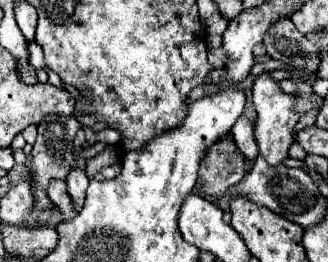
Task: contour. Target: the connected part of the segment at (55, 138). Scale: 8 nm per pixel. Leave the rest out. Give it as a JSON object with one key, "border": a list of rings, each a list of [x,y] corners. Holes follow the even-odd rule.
{"border":[[[50,115],[46,117],[40,125],[38,125],[38,139],[32,147],[32,161],[30,161],[30,185],[32,185],[32,195],[34,195],[34,209],[28,213],[28,217],[18,225],[18,227],[26,227],[26,229],[40,229],[40,227],[56,227],[62,219],[58,215],[58,209],[54,203],[50,203],[46,189],[52,181],[64,181],[70,173],[70,165],[74,163],[74,155],[72,155],[72,141],[76,131],[82,125],[74,119],[74,117],[58,117],[58,115]],[[42,213],[50,213],[48,221],[42,223],[40,217]]]}

